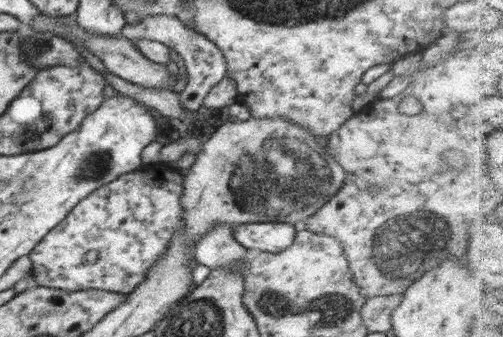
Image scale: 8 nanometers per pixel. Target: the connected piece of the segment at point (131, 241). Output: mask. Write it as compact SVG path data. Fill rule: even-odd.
M160 162L141 166L122 174L84 198L29 252L32 261L31 284L76 292L96 289L123 295L132 292L146 279L148 270L162 258L167 246L183 230L182 204L184 176L180 170Z

